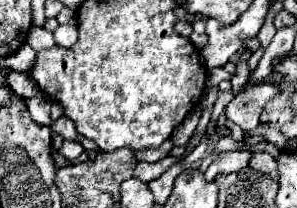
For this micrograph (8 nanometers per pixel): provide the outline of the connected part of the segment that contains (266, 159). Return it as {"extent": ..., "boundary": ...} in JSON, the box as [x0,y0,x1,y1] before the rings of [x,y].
{"extent":[250,152,278,182],"boundary":[[[256,152],[256,154],[252,154],[250,168],[254,168],[256,172],[262,172],[262,174],[266,174],[266,176],[270,176],[272,180],[276,180],[276,182],[278,182],[276,160],[274,160],[268,152]]]}

